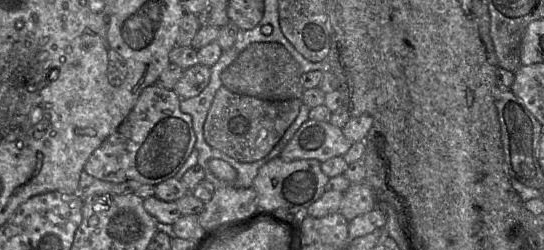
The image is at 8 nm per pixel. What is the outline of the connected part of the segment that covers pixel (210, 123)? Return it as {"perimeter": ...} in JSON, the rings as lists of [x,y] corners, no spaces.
{"perimeter":[[[221,86],[204,122],[206,142],[239,162],[252,163],[264,158],[294,122],[303,104],[301,98],[267,100],[234,93]]]}

